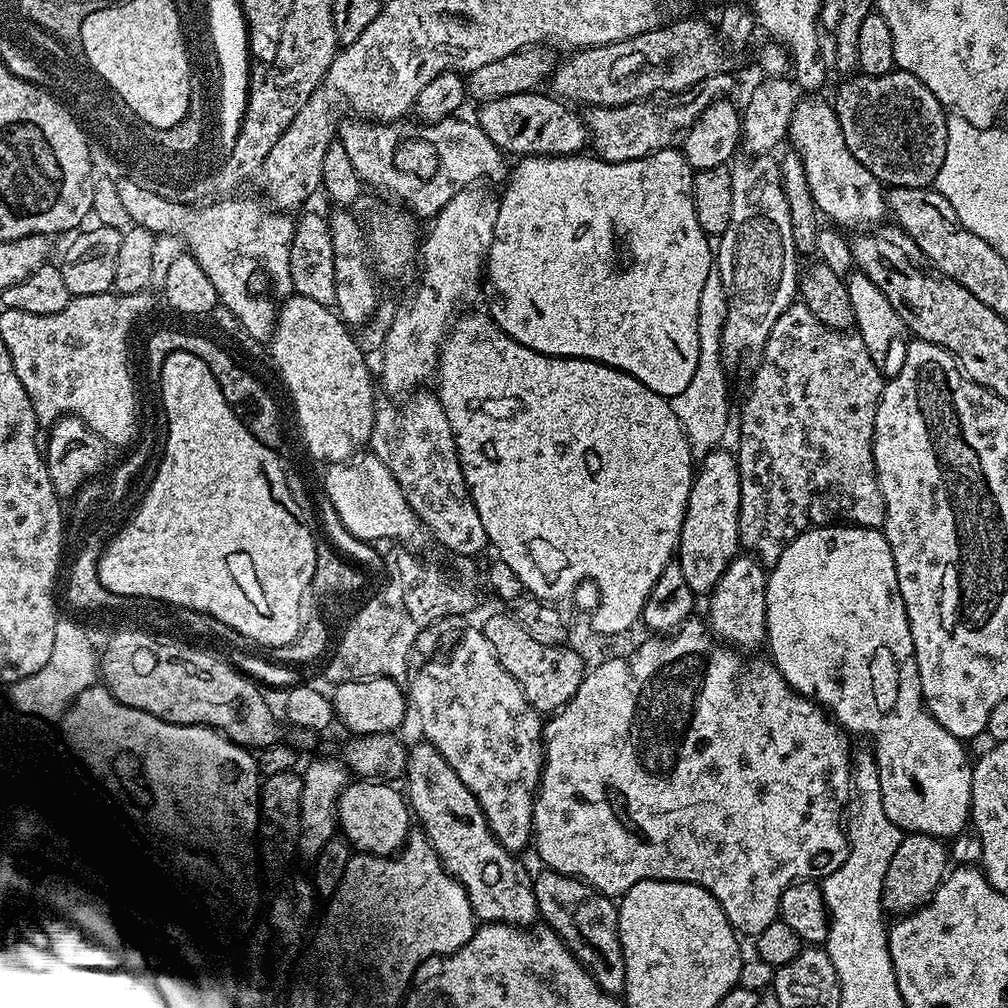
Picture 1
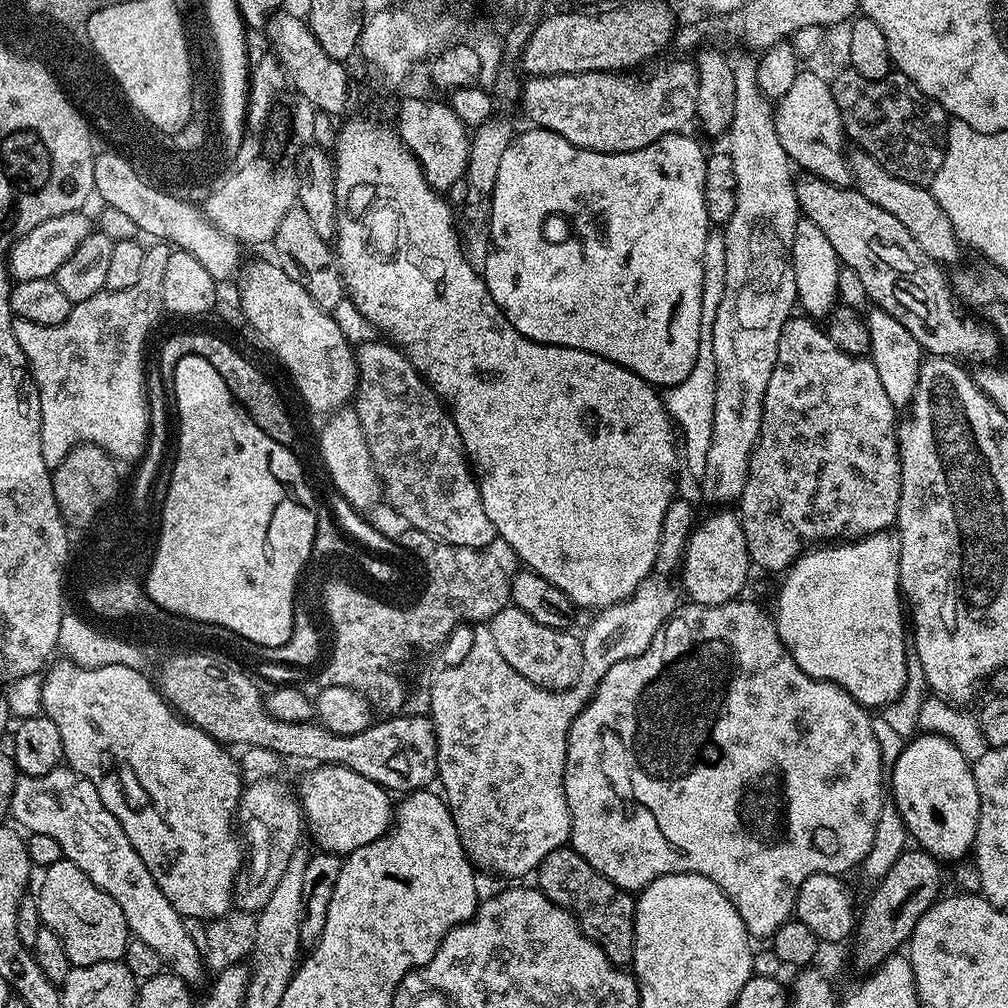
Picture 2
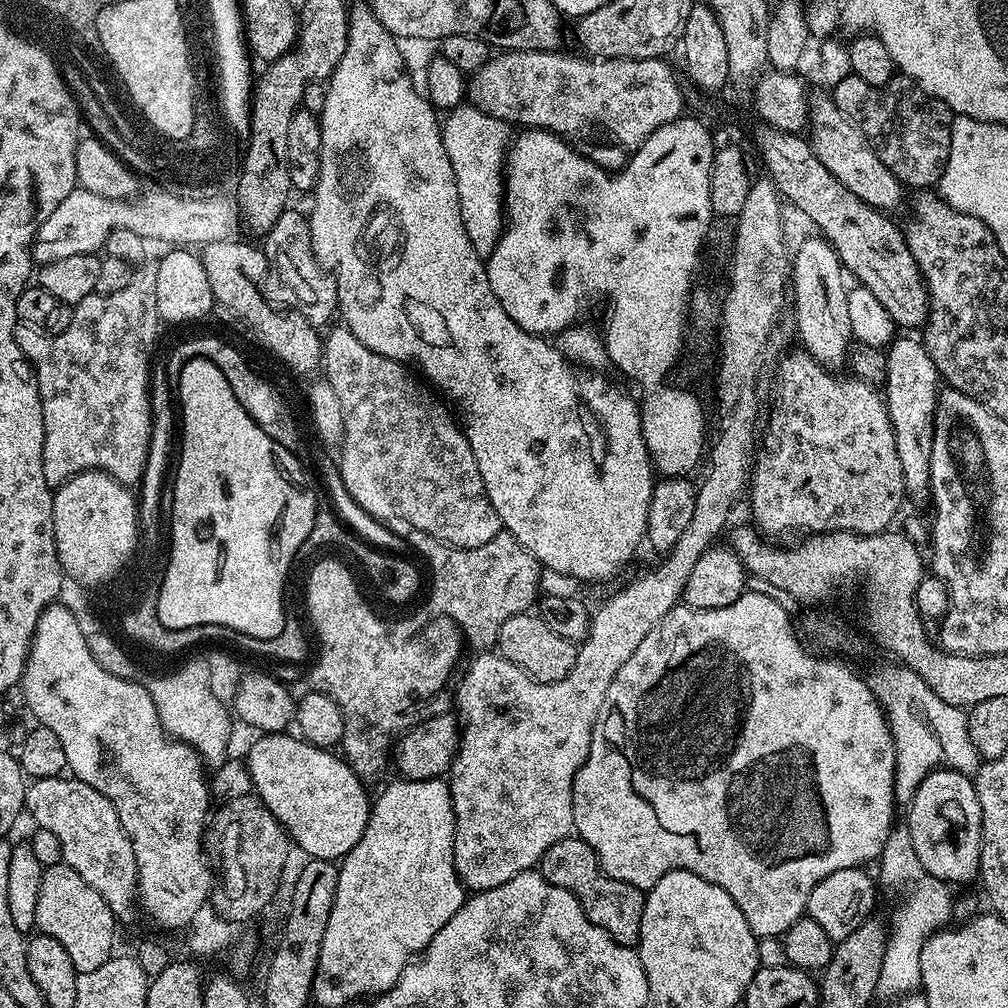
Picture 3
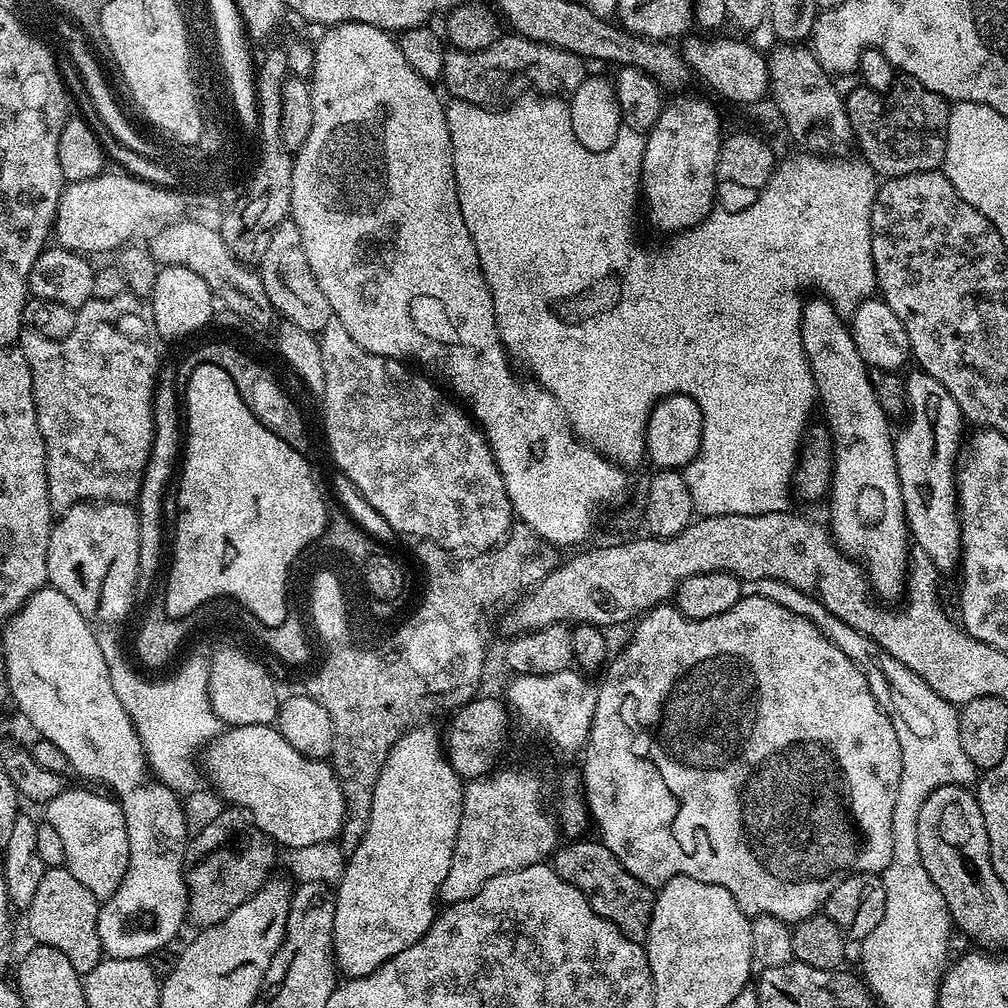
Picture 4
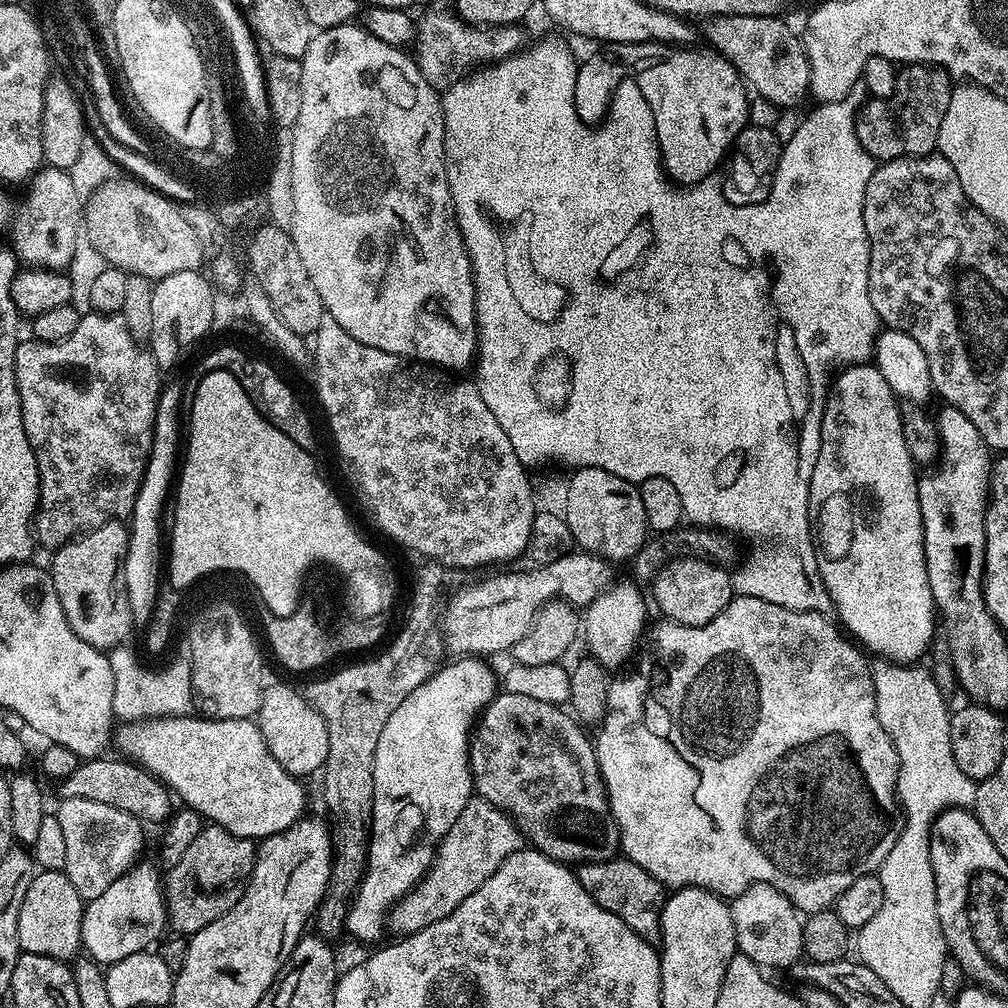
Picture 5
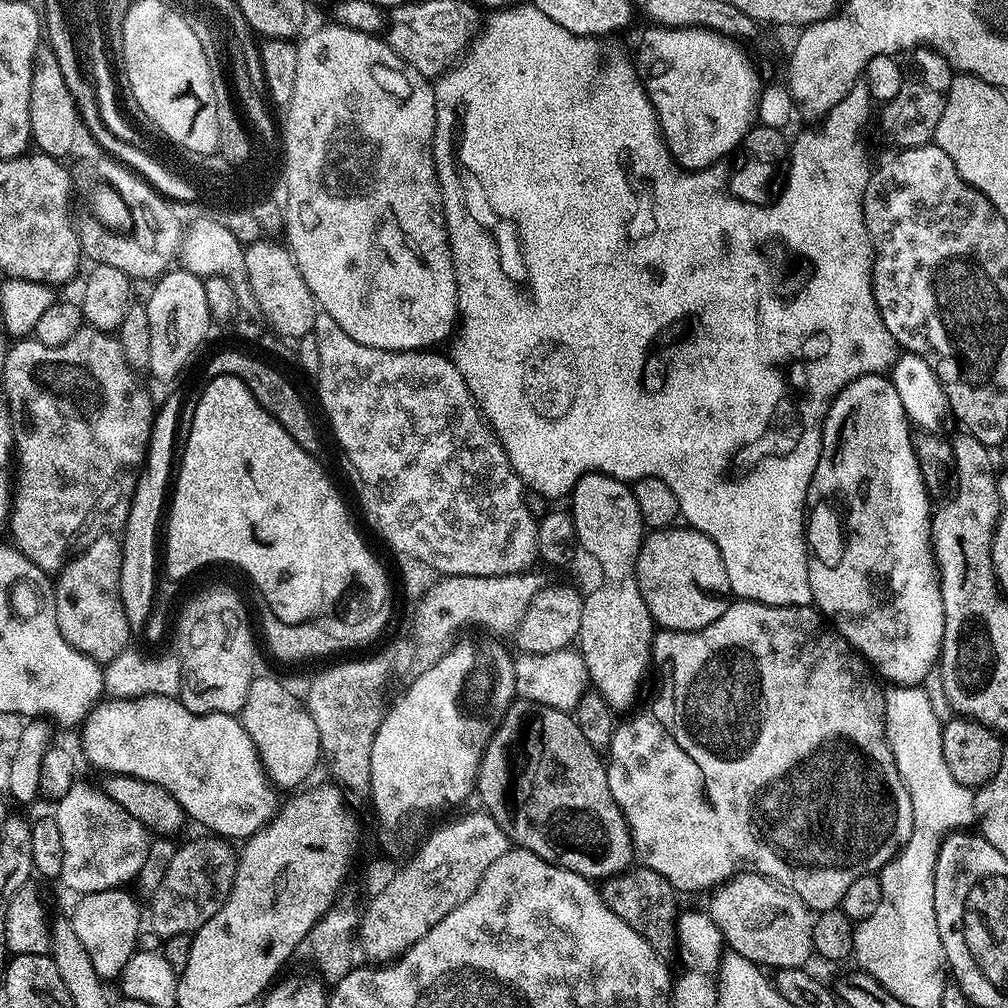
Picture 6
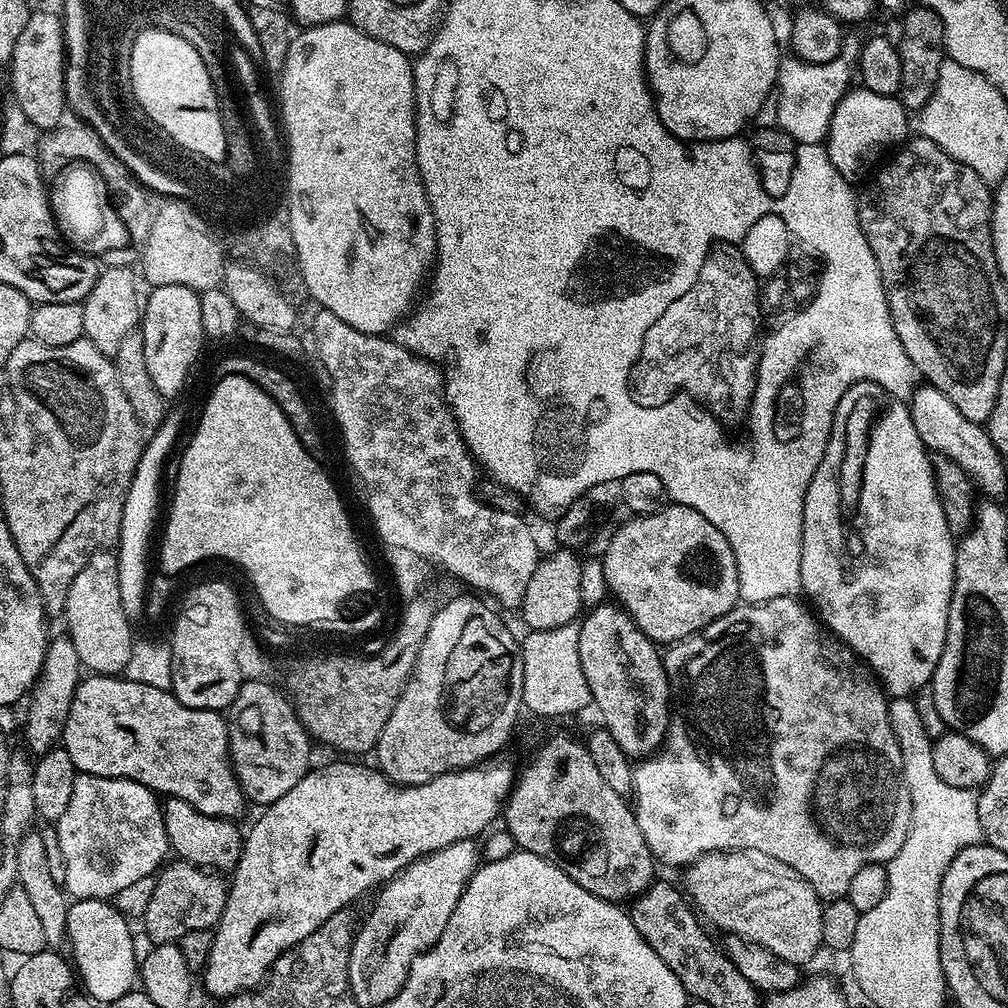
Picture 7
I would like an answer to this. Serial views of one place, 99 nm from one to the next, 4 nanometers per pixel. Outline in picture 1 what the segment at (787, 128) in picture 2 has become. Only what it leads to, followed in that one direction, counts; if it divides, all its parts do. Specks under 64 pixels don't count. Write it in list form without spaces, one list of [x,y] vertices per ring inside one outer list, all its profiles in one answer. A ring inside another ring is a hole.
[[[801,98],[788,127],[787,139],[792,140],[795,155],[802,158],[806,166],[806,180],[810,182],[812,197],[817,209],[829,216],[835,225],[849,224],[855,230],[876,226],[886,216],[886,188],[879,180],[850,154],[846,138],[842,138],[842,126],[838,126],[835,107],[824,100]]]

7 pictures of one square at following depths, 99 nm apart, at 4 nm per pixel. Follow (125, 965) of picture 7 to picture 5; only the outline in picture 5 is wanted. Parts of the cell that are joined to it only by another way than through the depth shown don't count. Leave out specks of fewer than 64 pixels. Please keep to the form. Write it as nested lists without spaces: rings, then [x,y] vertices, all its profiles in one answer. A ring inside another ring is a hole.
[[[144,863],[133,864],[124,875],[110,882],[110,886],[106,886],[106,890],[98,894],[98,898],[87,901],[84,905],[80,943],[83,951],[101,966],[143,952],[165,935],[168,909],[162,872],[155,863]]]

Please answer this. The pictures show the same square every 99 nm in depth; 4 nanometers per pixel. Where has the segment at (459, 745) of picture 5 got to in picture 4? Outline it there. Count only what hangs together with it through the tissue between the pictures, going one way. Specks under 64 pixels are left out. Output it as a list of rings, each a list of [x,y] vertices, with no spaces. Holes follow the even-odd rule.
[[[413,726],[390,750],[374,786],[374,802],[366,834],[347,857],[344,872],[335,885],[334,950],[339,975],[362,978],[374,974],[394,954],[402,954],[430,930],[438,915],[440,887],[452,865],[458,826],[462,818],[465,781],[452,768],[442,736],[432,728]]]

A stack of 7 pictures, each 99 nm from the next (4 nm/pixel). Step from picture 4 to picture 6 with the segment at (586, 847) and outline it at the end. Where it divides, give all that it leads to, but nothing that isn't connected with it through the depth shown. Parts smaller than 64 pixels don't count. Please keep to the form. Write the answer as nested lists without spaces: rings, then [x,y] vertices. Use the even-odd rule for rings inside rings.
[[[636,866],[603,881],[599,894],[606,902],[606,906],[610,906],[610,910],[614,910],[614,914],[618,914],[622,922],[626,922],[626,926],[638,930],[638,934],[642,934],[642,938],[650,942],[654,951],[667,954],[667,952],[677,950],[678,907],[676,908],[676,899],[678,899],[678,893],[672,887],[672,883],[662,874],[643,866]]]

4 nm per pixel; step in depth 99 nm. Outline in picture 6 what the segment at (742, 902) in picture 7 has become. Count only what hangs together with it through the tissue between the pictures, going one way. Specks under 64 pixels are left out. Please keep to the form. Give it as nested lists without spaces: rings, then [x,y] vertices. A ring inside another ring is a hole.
[[[741,870],[731,880],[725,880],[720,884],[711,896],[712,901],[706,905],[706,911],[718,926],[723,943],[731,951],[742,954],[742,958],[750,958],[750,962],[759,964],[768,970],[802,968],[809,963],[808,959],[813,959],[812,921],[814,913],[811,908],[804,905],[802,898],[798,898],[790,889],[781,888],[775,880],[770,880],[767,876],[760,875],[759,872]]]

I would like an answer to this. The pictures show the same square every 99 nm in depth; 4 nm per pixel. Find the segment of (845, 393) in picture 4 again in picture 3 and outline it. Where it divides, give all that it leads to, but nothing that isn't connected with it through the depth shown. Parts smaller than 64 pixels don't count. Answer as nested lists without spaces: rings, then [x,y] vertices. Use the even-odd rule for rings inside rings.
[[[812,234],[809,240],[801,242],[790,256],[790,302],[796,307],[796,332],[800,335],[803,351],[808,352],[813,358],[829,370],[845,367],[850,356],[850,345],[853,343],[850,330],[850,313],[846,307],[848,301],[848,288],[844,284],[843,276],[846,269],[840,263],[838,254],[832,249],[832,245],[819,235]]]

